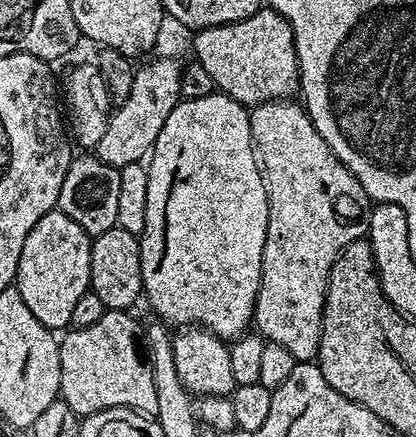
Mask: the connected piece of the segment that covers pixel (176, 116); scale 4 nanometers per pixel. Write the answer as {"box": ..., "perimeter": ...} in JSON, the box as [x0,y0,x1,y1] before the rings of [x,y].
{"box":[140,93,268,341],"perimeter":[[[215,93],[208,97],[196,97],[195,99],[182,99],[172,109],[172,113],[168,113],[168,121],[164,121],[164,129],[160,129],[160,137],[156,137],[154,149],[148,156],[148,210],[144,216],[144,229],[140,236],[140,273],[142,274],[142,290],[144,292],[145,302],[150,302],[150,307],[155,311],[157,318],[161,322],[169,325],[174,329],[181,329],[191,325],[201,325],[207,331],[211,331],[216,337],[227,341],[233,341],[239,335],[247,334],[251,330],[254,321],[254,306],[256,305],[256,297],[260,289],[260,277],[262,276],[262,258],[264,257],[264,241],[266,240],[266,230],[268,229],[268,197],[266,196],[266,180],[262,178],[262,169],[258,162],[258,153],[254,150],[254,142],[252,141],[252,129],[250,128],[250,111],[243,103],[238,103],[232,97],[221,93]]]}

